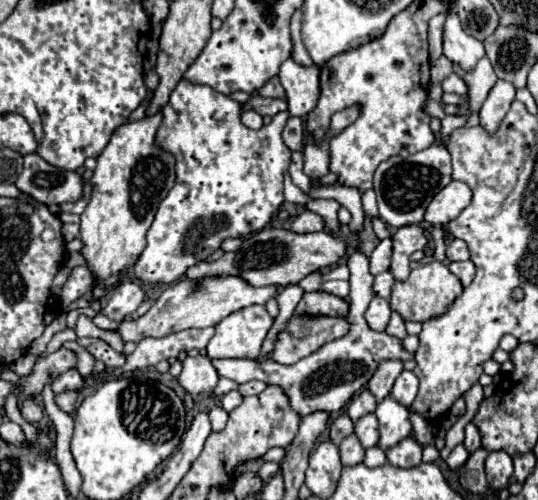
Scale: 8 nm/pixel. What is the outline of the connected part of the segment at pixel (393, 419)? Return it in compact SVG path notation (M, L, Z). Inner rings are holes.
M386 397L382 403L378 403L376 417L380 421L380 449L394 447L400 443L400 439L406 439L412 433L412 423L408 419L408 409L394 401L392 397Z

